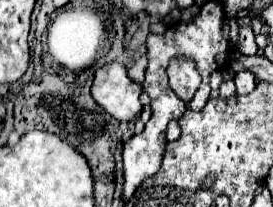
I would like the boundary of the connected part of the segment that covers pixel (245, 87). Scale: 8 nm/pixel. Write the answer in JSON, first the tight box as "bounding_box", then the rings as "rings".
{"bounding_box":[235,70,256,94],"rings":[[[249,70],[236,73],[235,86],[237,94],[249,94],[256,86],[255,75]]]}

